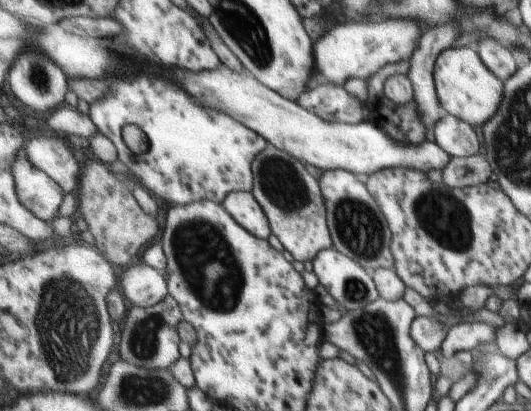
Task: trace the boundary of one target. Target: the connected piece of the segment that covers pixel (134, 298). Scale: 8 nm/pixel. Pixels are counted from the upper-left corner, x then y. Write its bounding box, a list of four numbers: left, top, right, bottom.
[120,261,170,307]

